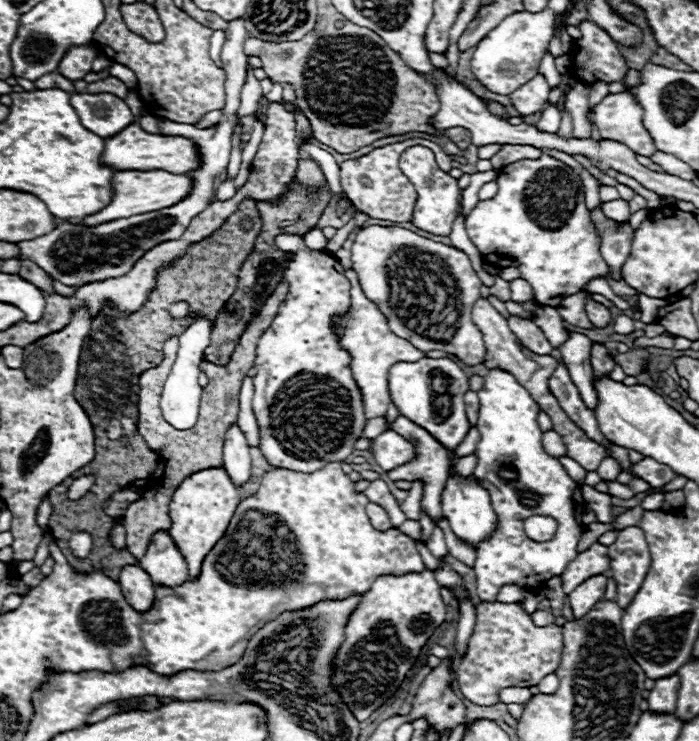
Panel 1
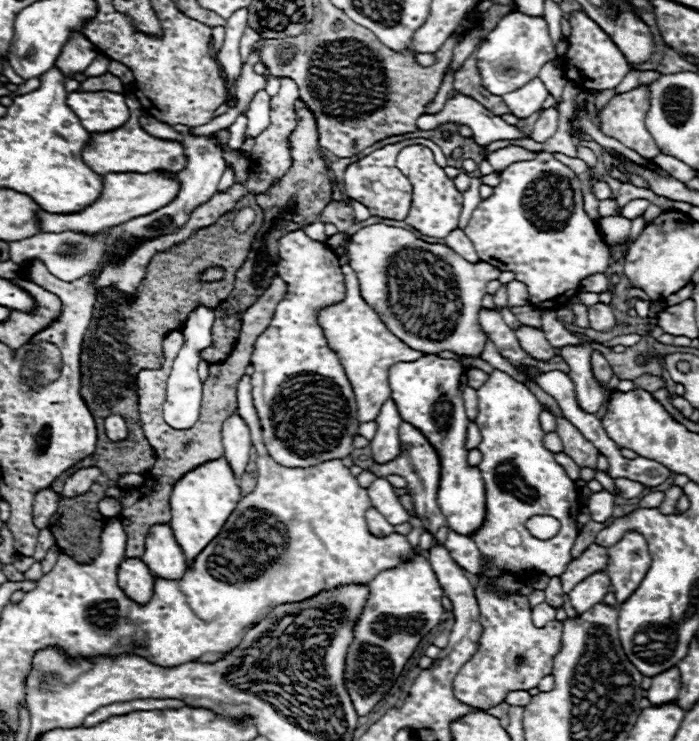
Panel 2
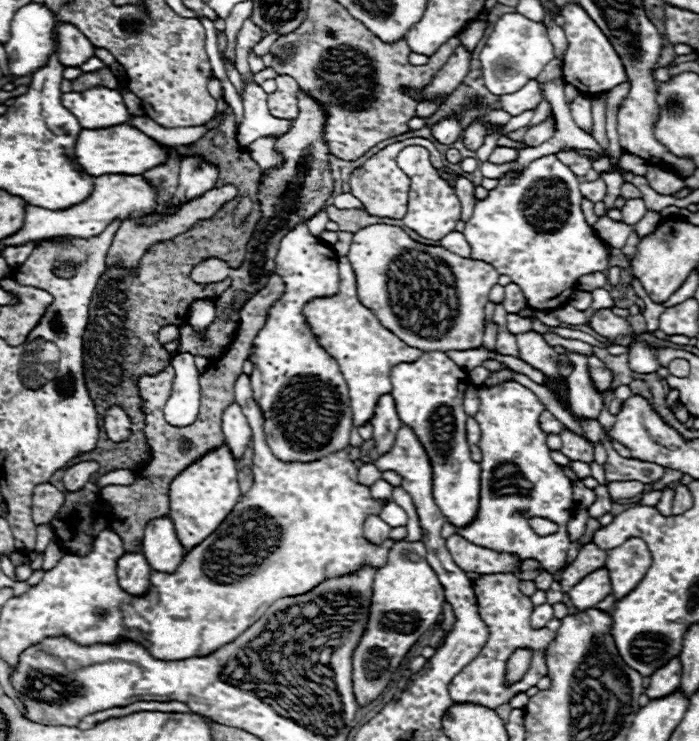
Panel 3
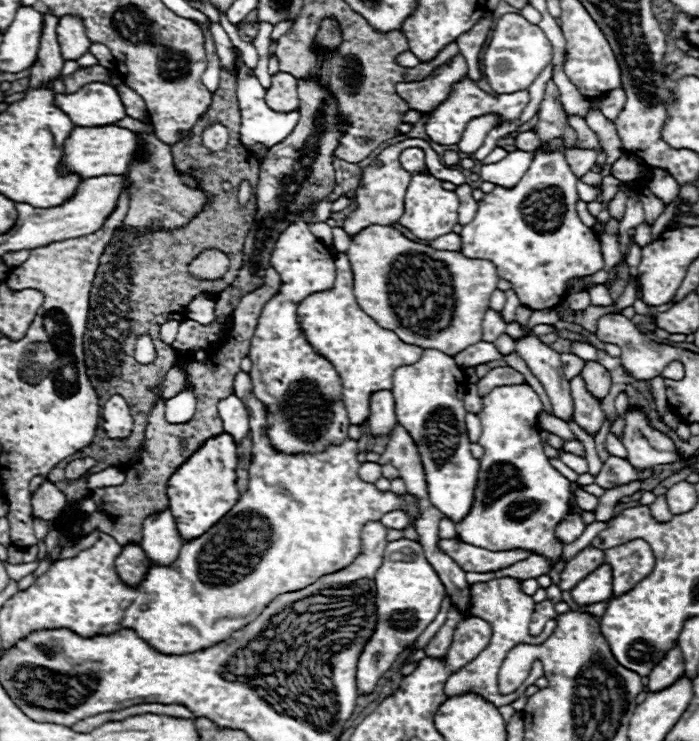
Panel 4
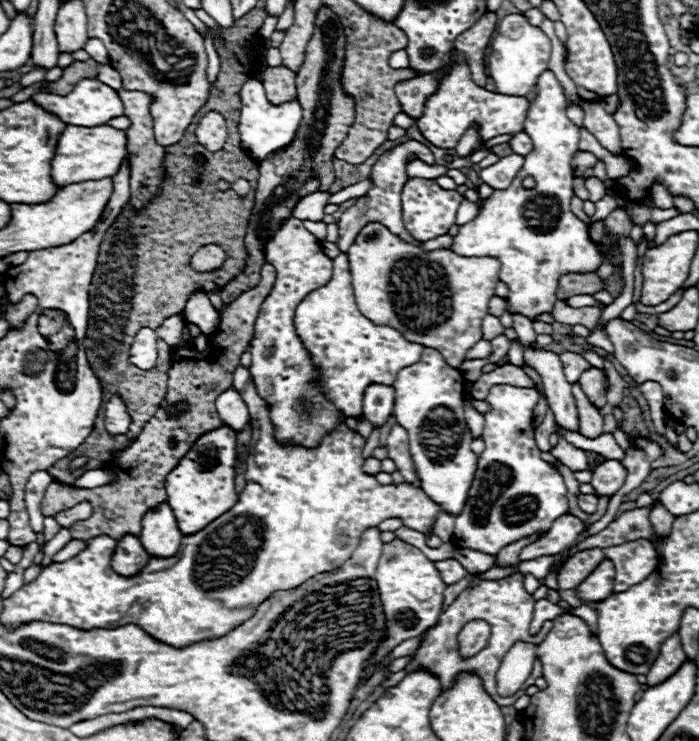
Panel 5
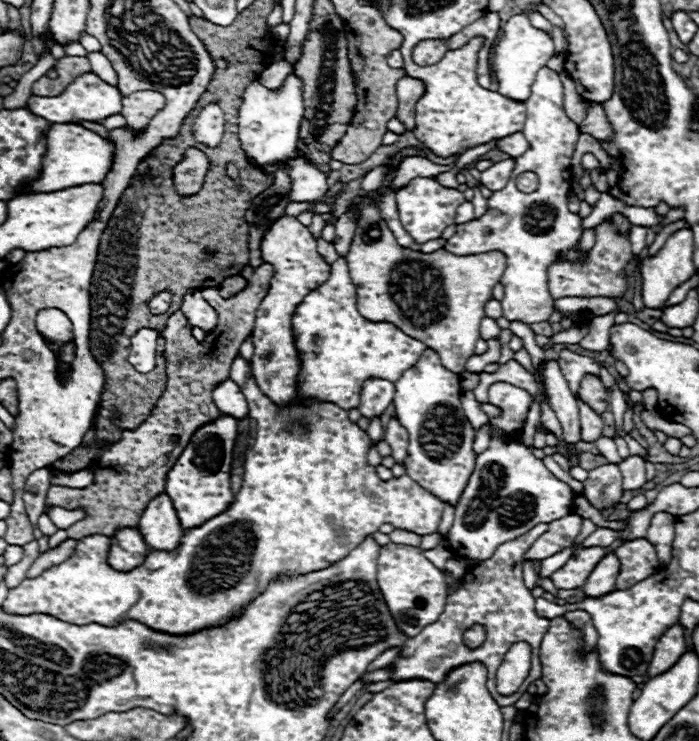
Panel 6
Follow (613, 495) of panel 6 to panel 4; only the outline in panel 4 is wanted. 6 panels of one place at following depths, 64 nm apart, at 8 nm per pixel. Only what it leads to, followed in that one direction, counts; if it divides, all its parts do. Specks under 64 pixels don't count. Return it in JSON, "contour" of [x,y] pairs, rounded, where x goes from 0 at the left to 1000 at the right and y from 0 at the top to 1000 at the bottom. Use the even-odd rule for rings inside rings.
{"contour":[[[873,615],[873,621],[864,623],[858,640],[853,642],[853,653],[870,661],[870,659],[896,653],[896,650],[904,650],[904,648],[916,648],[918,650],[918,648],[924,648],[930,642],[936,642],[936,634],[933,632],[913,634],[896,618]]]}

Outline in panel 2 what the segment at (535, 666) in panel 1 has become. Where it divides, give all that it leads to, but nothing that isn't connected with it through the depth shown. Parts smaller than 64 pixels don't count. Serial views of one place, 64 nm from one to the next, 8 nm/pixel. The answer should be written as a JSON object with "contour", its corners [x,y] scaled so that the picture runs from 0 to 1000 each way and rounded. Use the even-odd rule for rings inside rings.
{"contour":[[[687,777],[681,794],[690,842],[684,877],[649,915],[652,942],[675,955],[704,955],[710,950],[718,950],[730,931],[758,931],[770,926],[778,912],[790,910],[790,893],[804,869],[804,839],[793,837],[778,848],[767,848],[758,834],[753,804],[730,804],[721,810],[707,799],[692,799],[690,791],[692,780]]]}

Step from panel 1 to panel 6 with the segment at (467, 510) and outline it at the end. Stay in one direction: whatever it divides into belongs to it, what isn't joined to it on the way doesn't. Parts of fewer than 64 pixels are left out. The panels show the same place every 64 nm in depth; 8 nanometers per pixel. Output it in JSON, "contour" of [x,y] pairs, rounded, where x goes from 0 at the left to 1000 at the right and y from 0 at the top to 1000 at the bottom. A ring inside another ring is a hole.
{"contour":[[[609,470],[601,480],[601,489],[578,499],[564,521],[567,564],[587,586],[581,640],[632,677],[652,683],[681,623],[681,613],[675,607],[681,583],[667,567],[658,545],[658,505],[638,499],[629,489],[629,480]]]}

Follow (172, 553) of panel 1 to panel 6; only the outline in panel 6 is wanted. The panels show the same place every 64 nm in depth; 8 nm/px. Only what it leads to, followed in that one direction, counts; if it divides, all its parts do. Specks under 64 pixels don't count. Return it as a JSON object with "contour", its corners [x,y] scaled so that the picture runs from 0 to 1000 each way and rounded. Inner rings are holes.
{"contour":[[[237,667],[220,672],[209,683],[200,699],[200,721],[206,731],[215,737],[215,742],[246,745],[252,742],[252,737],[258,737],[258,726],[263,715],[258,710],[246,675]]]}

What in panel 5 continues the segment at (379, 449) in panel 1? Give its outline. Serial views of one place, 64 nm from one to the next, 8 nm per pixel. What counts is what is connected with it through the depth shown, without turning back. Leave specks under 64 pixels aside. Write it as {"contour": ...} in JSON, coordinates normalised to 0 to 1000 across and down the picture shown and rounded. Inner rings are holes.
{"contour":[[[526,521],[526,532],[521,532],[521,564],[532,570],[535,578],[546,578],[561,561],[564,551],[564,524],[561,521]]]}

